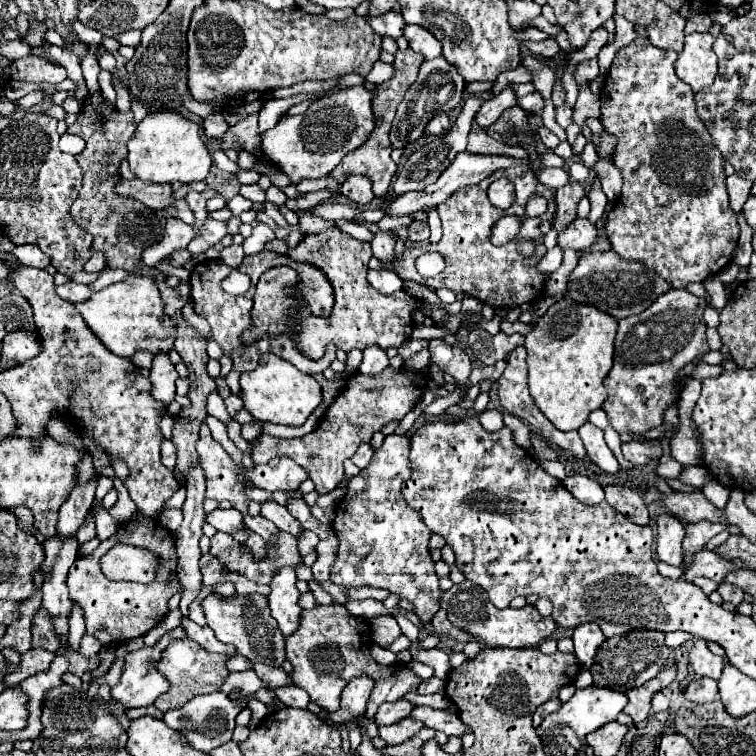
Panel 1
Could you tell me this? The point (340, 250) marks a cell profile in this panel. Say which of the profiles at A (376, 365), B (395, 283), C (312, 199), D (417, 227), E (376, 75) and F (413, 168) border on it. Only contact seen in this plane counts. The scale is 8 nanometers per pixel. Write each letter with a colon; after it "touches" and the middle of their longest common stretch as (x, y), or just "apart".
A: touches (373, 344)
B: touches (376, 289)
C: apart
D: apart
E: apart
F: apart

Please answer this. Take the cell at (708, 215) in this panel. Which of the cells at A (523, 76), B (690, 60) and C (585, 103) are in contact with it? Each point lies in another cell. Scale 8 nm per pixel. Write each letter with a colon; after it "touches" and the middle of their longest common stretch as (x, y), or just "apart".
A: apart
B: touches (680, 78)
C: touches (600, 106)

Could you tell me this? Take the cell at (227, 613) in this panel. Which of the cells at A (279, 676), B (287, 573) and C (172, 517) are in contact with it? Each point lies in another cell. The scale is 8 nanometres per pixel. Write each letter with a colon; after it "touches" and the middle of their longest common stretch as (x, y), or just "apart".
A: touches (267, 664)
B: touches (274, 618)
C: apart

